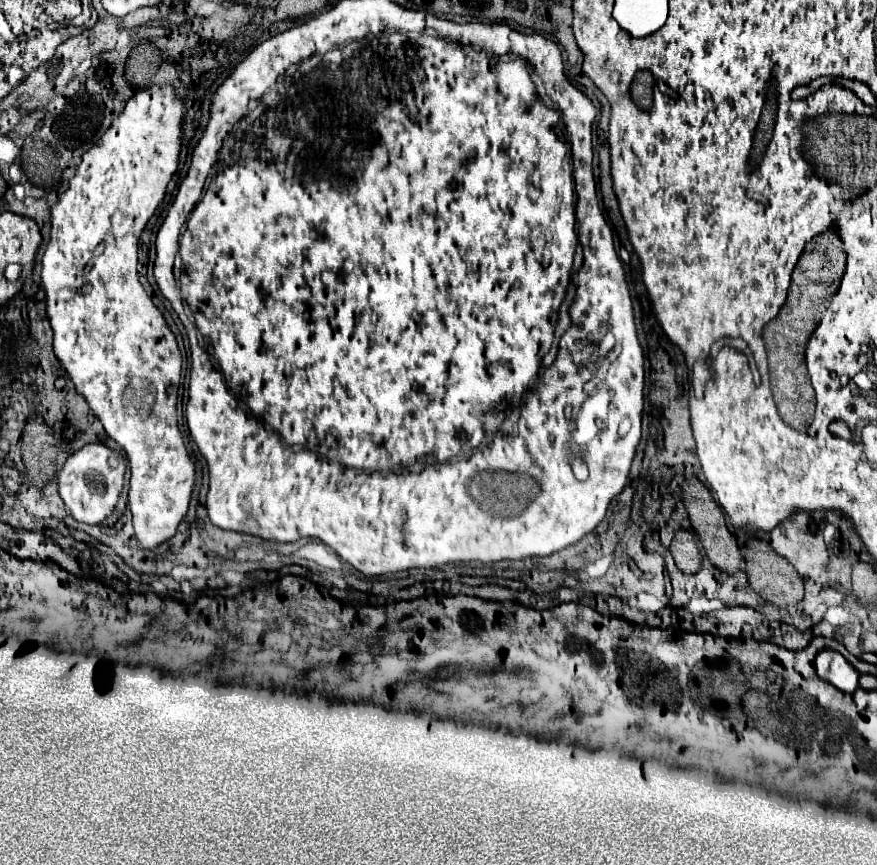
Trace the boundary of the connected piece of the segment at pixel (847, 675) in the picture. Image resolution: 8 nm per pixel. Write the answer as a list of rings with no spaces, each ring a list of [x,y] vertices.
[[[819,651],[815,657],[815,671],[843,693],[853,693],[857,689],[859,673],[837,651]]]

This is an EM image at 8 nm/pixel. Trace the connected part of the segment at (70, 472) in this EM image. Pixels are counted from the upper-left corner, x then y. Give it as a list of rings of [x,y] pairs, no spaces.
[[[89,443],[73,453],[59,473],[59,493],[73,519],[87,525],[99,525],[101,521],[105,521],[119,501],[125,469],[127,465],[123,455],[107,447],[105,443]]]

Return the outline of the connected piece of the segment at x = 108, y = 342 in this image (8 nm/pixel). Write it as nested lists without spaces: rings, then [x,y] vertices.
[[[173,87],[161,89],[157,93],[151,93],[151,89],[135,91],[133,97],[123,107],[123,111],[113,119],[111,127],[93,143],[93,147],[89,151],[85,151],[85,155],[83,155],[75,175],[69,179],[67,189],[57,197],[57,203],[51,207],[51,221],[49,221],[51,235],[49,235],[45,253],[41,257],[41,279],[43,279],[43,285],[45,285],[45,301],[47,301],[47,309],[45,311],[47,311],[49,325],[53,329],[53,351],[55,351],[55,357],[59,359],[61,367],[71,377],[71,381],[75,385],[75,391],[85,397],[85,401],[89,403],[91,411],[99,417],[99,421],[103,423],[107,435],[111,439],[115,439],[125,449],[125,453],[129,457],[129,465],[131,465],[129,509],[131,509],[131,515],[133,515],[135,539],[137,539],[141,549],[155,549],[157,545],[165,543],[167,539],[171,539],[177,533],[179,523],[187,515],[189,499],[191,499],[193,485],[195,485],[195,463],[187,455],[187,449],[185,449],[179,425],[177,425],[177,389],[179,389],[179,373],[181,373],[181,357],[177,353],[177,341],[175,341],[175,335],[171,333],[171,329],[167,327],[161,311],[153,305],[151,297],[145,293],[143,285],[139,283],[139,275],[137,275],[139,235],[145,229],[145,225],[151,219],[151,215],[155,213],[155,209],[159,207],[159,203],[163,201],[165,191],[167,191],[167,183],[171,181],[173,173],[177,171],[185,119],[187,119],[187,105],[185,105],[183,99],[177,97]]]

